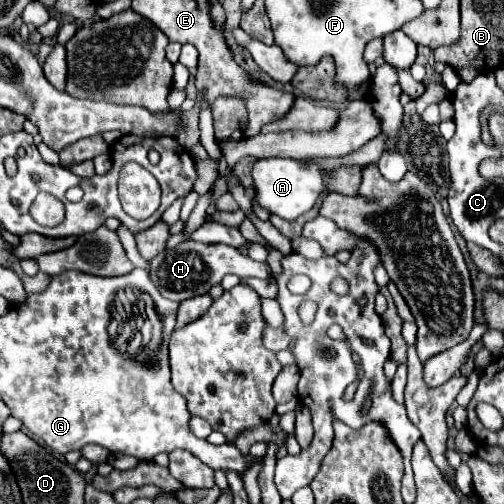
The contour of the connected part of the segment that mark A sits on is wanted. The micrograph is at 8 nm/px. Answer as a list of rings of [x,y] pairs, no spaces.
[[[257,159],[251,175],[257,207],[275,213],[287,221],[293,221],[301,213],[309,211],[315,205],[317,197],[325,191],[323,169],[315,163],[303,163],[295,159]]]

